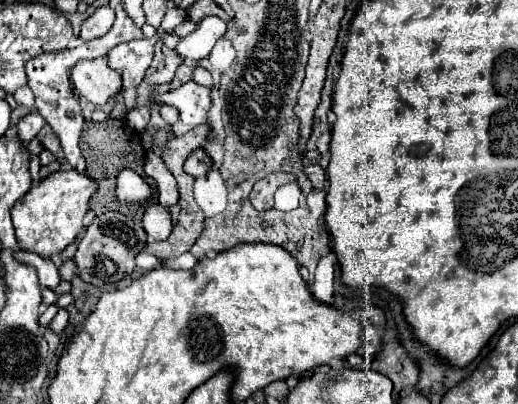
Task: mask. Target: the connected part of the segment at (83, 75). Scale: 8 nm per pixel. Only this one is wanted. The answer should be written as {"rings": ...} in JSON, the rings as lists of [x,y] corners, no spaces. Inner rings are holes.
{"rings":[[[105,58],[77,62],[71,70],[71,82],[81,96],[97,106],[105,106],[123,86],[121,76],[107,66]]]}

